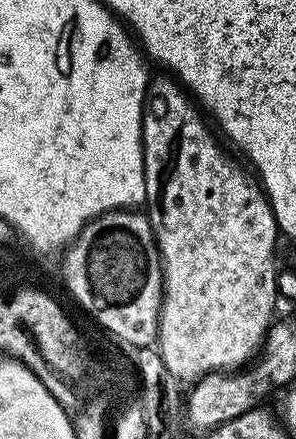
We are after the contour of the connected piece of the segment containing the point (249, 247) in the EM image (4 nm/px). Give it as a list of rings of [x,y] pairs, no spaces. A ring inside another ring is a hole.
[[[151,79],[149,81],[146,90],[146,108],[142,111],[142,149],[144,150],[144,178],[146,179],[144,208],[150,218],[154,240],[158,243],[158,258],[162,261],[162,309],[158,315],[156,347],[158,353],[164,358],[167,377],[175,376],[178,380],[193,382],[211,370],[241,369],[247,362],[253,361],[256,353],[261,349],[276,316],[274,303],[279,303],[280,300],[278,294],[279,269],[274,268],[274,247],[277,246],[278,240],[280,241],[280,233],[270,200],[262,191],[261,183],[245,167],[242,169],[218,145],[219,137],[212,131],[211,125],[204,119],[197,103],[191,99],[177,79],[166,79],[170,80]]]

